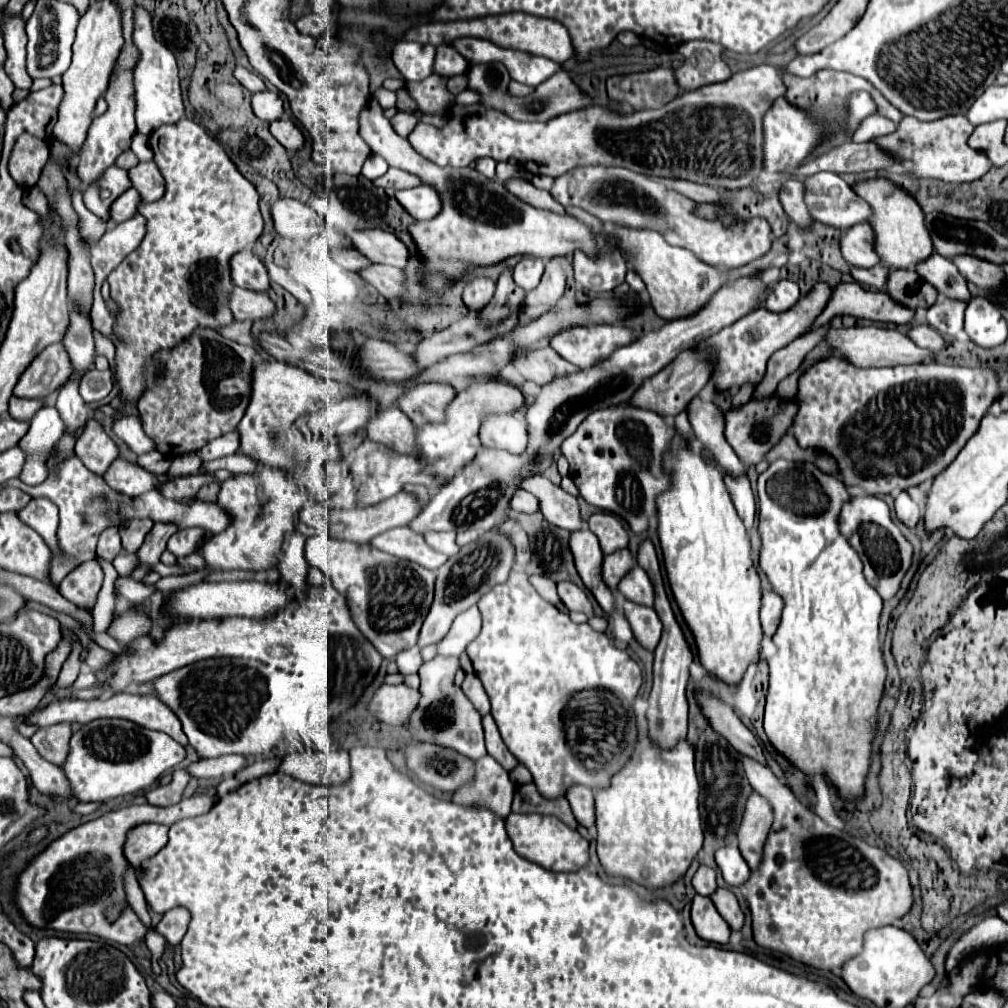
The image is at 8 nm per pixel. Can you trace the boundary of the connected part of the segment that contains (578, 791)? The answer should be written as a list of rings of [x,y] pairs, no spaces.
[[[574,785],[574,787],[570,787],[566,799],[570,801],[570,807],[572,807],[576,821],[586,829],[594,827],[596,819],[594,819],[594,795],[592,795],[592,791],[588,791],[582,785]]]

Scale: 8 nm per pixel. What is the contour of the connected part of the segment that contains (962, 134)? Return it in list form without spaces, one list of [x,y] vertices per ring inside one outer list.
[[[948,115],[930,123],[918,121],[914,117],[904,117],[894,133],[874,139],[884,151],[900,157],[912,159],[916,179],[940,179],[946,183],[968,183],[980,179],[990,169],[987,156],[976,153],[968,147],[968,137],[972,135],[974,125],[968,123],[964,115]]]

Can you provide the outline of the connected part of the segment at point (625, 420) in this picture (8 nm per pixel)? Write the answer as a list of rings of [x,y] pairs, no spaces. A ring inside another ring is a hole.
[[[618,405],[618,407],[606,407],[606,409],[592,411],[588,419],[584,419],[578,425],[574,435],[564,439],[560,451],[570,463],[570,477],[576,483],[580,497],[584,497],[586,503],[602,511],[610,511],[622,517],[630,525],[630,531],[642,535],[656,527],[656,519],[658,519],[656,497],[662,491],[666,491],[666,487],[670,487],[670,475],[662,471],[662,451],[670,447],[670,439],[674,439],[674,435],[676,435],[674,427],[668,425],[664,417],[660,417],[658,413],[648,411],[648,409]]]

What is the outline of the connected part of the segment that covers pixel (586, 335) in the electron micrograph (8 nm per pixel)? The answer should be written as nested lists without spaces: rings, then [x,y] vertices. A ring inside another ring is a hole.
[[[594,325],[594,327],[574,327],[560,335],[556,335],[550,343],[550,347],[564,357],[566,361],[574,363],[580,369],[594,367],[594,363],[602,363],[602,359],[608,359],[618,347],[630,345],[634,341],[634,331],[626,325]]]

